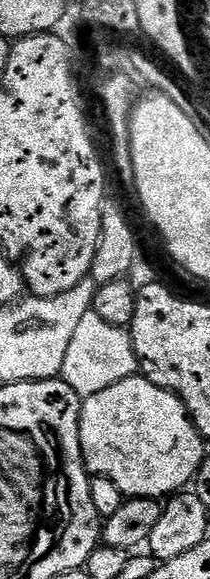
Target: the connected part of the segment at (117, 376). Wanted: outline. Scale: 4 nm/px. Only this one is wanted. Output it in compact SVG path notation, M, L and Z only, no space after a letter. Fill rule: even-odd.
M96 312L85 314L66 349L66 362L62 362L60 371L70 390L74 390L74 394L81 398L102 394L102 390L110 390L110 386L137 375L137 372L138 361L131 331L110 326L110 322L102 322Z

